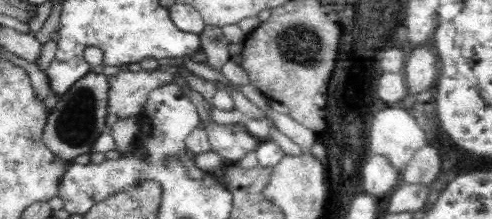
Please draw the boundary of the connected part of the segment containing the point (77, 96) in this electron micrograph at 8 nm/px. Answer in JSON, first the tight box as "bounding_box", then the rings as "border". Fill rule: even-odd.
{"bounding_box":[42,72,108,160],"border":[[[89,72],[70,88],[66,95],[59,98],[57,105],[51,110],[50,118],[42,133],[42,141],[45,142],[46,148],[66,160],[73,160],[78,155],[89,153],[94,141],[107,131],[108,88],[108,78],[104,73],[98,75]]]}

